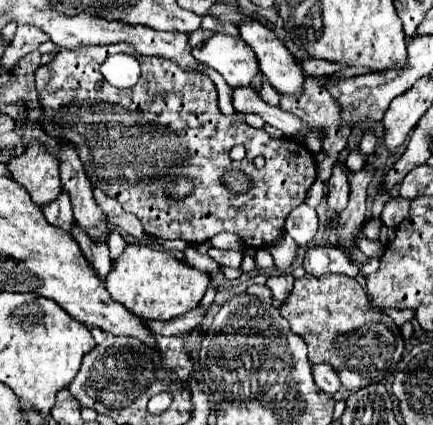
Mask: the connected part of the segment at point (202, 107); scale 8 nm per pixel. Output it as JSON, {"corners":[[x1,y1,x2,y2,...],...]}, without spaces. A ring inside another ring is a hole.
{"corners":[[114,43,114,45,102,45,102,47,96,45,96,47,78,47,78,49,60,49,58,55,56,55,50,63,46,63,46,65,42,65,42,67,36,69,36,89,38,89,38,99,42,101,42,117,40,117,36,123,42,125,42,129,44,129,50,137,54,137,58,143,62,143,62,141,72,143,74,149,76,149,76,153,78,153,78,157,80,157,80,161,82,161,82,165,84,165,84,171,86,171,88,179,92,181,92,185,98,187,98,189,102,189,108,197,116,199,116,201,124,207,126,213,134,213,134,215,142,221,144,231,146,231,148,235,152,235,152,237,158,237,158,239,182,239,182,241,186,241,186,243,200,245,200,243,206,243,206,241,208,241,210,237,214,237,216,233,228,231,228,233,236,233,246,247,256,247,256,249,270,247,272,243,276,243,276,241,282,237,282,233,284,233,284,221,286,221,288,213,290,213,294,207,298,207,298,205,304,203,306,191,310,189,310,185,312,185,314,179,316,179,314,155,312,155,302,143,298,143,298,141,294,143,294,139,286,139,286,137,274,139,274,137,270,137,264,129,252,129,250,125,246,125,242,113,234,113,234,115,230,115,230,117,224,115,224,113,220,111,220,107,218,107,216,85,212,83,210,77,206,77,206,75,196,75,196,73,192,73,192,71,184,71,184,69,180,69,176,63,170,63,168,59,156,59,156,57,136,55,136,51,130,49,130,45],[112,53,128,53,128,55,134,55,134,57,138,59,142,73,140,73,140,79,138,79,138,83,136,83,134,87,130,87,130,89,116,89,116,87,110,87,110,85,102,79,100,65,102,65,104,59,106,59,108,55,112,55],[234,145,244,145,246,157,244,157,242,161,232,161,232,159,230,159,230,149,232,149],[258,155,262,155,262,157,266,159,266,165,264,165,262,169,256,169,256,167,254,167,254,157,258,157],[228,169,240,169,240,171,248,173,248,175,252,177,252,181,254,181,252,189,250,189,248,193,244,193,244,195,232,195,230,189,224,187,222,181,220,181,220,177,222,177],[178,175,190,177,190,179,194,181,194,187,196,187,196,189,194,189,194,195,188,197,188,199,170,201,170,199,164,195,164,191,166,191,168,181,174,179,174,177,178,177]]}

